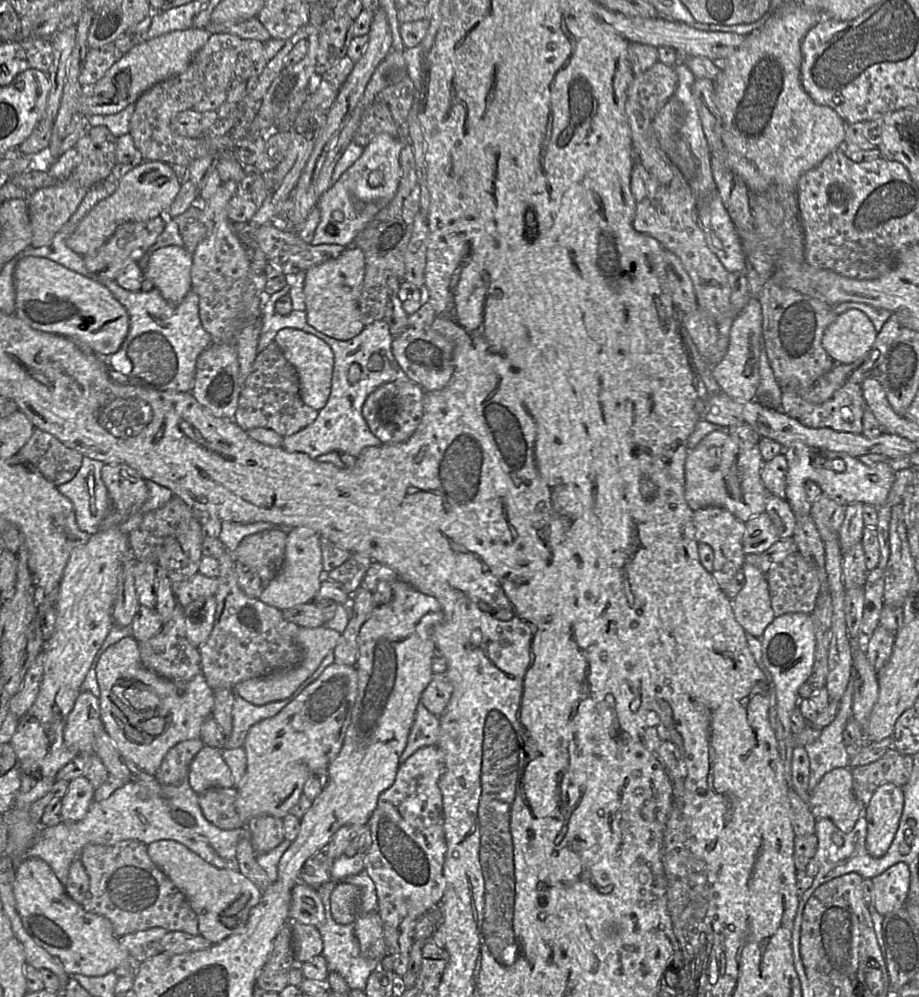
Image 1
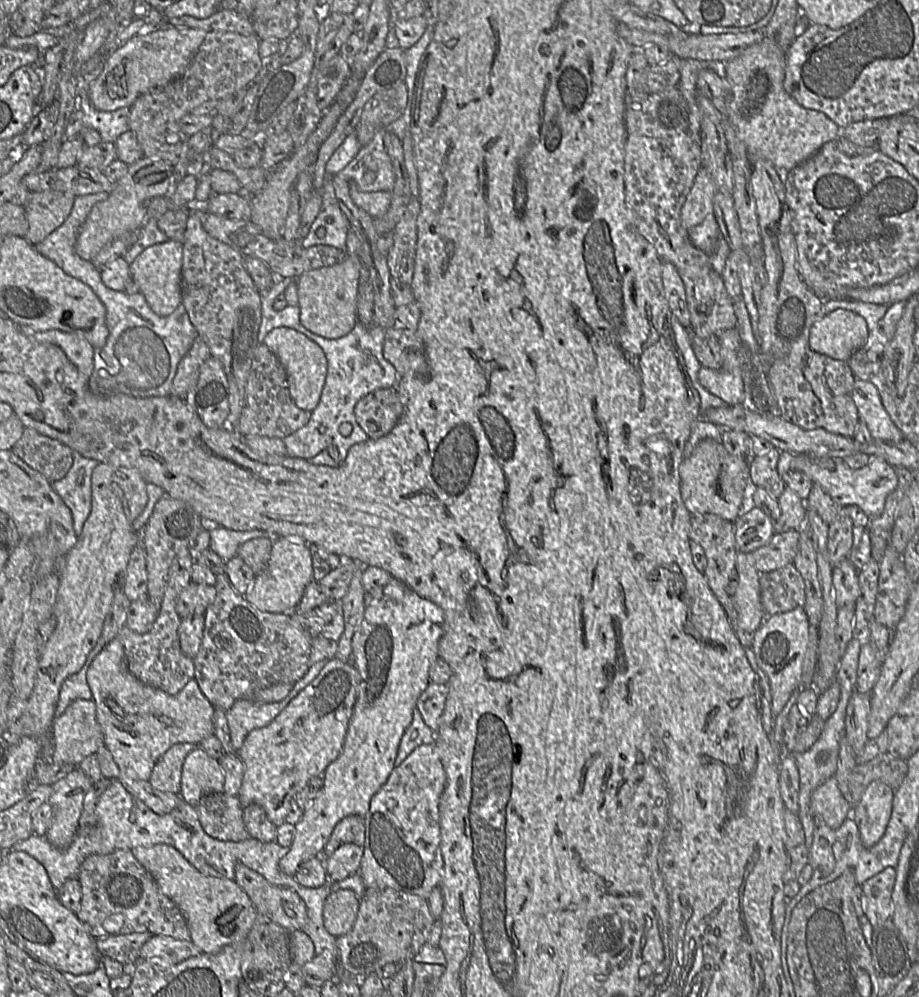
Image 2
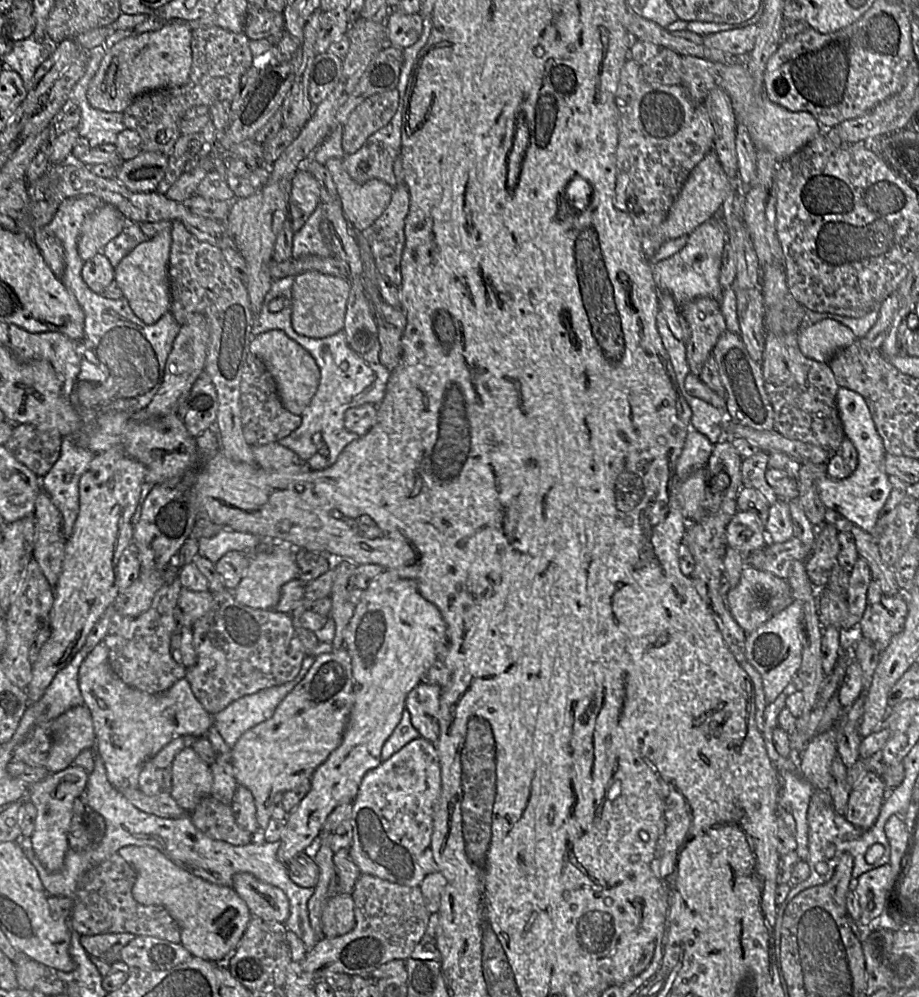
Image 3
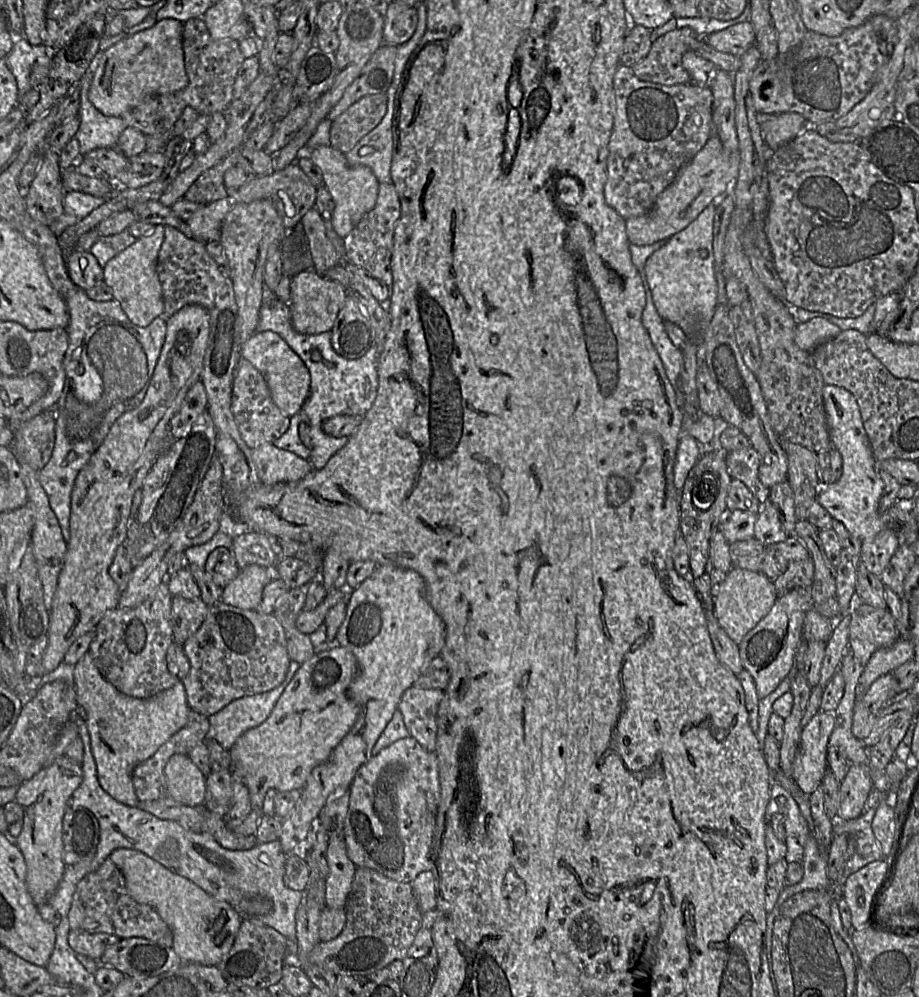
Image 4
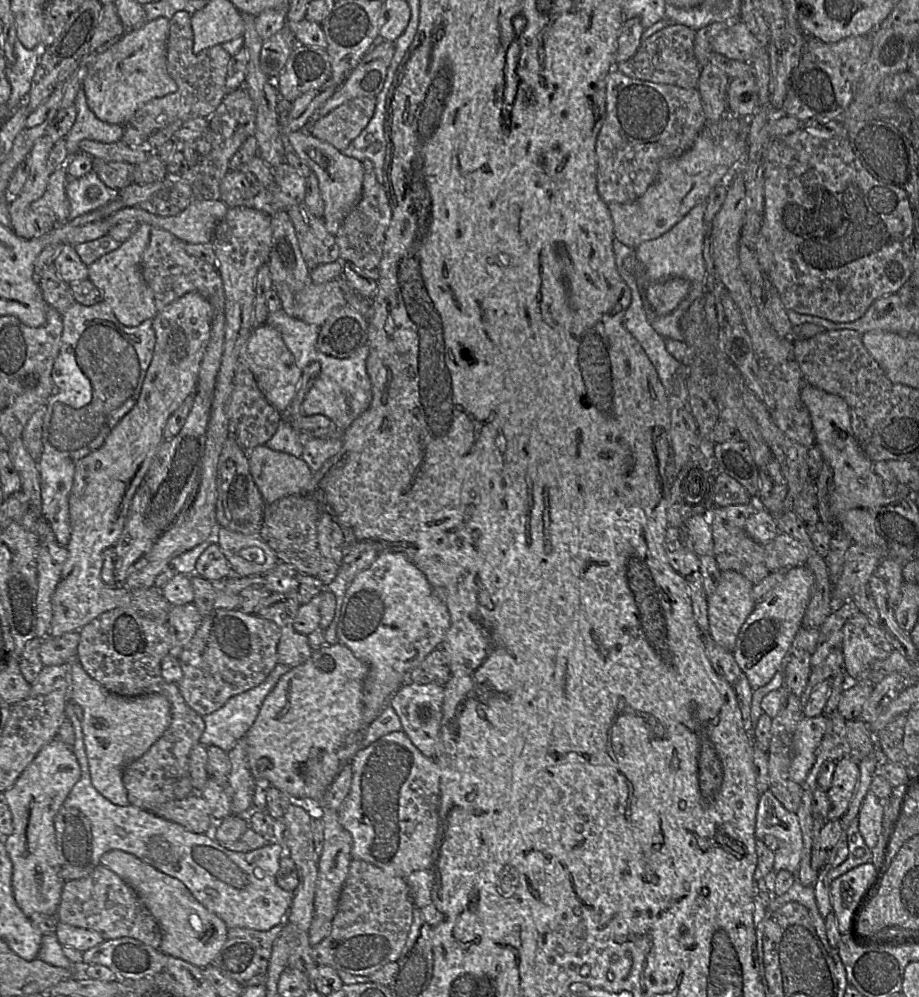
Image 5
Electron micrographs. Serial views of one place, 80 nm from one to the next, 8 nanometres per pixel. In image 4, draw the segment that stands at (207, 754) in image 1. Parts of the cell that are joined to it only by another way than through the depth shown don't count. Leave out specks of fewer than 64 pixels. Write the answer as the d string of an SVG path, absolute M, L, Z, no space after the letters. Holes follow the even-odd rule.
M174 755L165 768L167 794L190 807L204 806L206 778L189 755Z

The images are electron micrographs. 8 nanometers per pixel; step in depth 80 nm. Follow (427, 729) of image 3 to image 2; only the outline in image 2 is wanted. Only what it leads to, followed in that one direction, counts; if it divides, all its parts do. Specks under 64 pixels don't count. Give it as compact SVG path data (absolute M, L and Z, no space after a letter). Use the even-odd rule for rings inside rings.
M430 682L417 700L416 709L419 711L425 724L434 732L438 730L448 690L447 684Z

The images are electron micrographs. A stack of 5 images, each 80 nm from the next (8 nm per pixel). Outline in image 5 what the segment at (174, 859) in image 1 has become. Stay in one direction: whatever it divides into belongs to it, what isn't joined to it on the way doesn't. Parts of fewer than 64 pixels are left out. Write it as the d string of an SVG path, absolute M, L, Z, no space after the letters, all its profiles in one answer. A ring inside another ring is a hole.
M122 850L104 854L100 865L116 873L133 888L155 918L162 933L160 951L201 968L212 964L227 939L229 929L222 919L196 900L180 880Z

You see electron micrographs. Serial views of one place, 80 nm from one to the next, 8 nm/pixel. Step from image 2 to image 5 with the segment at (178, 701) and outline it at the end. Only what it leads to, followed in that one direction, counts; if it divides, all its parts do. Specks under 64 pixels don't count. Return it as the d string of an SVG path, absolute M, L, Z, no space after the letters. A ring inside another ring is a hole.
M78 659L67 665L72 678L72 700L83 709L81 719L92 785L113 804L128 806L123 770L143 756L171 723L171 705L160 694L123 697L110 693L84 670Z

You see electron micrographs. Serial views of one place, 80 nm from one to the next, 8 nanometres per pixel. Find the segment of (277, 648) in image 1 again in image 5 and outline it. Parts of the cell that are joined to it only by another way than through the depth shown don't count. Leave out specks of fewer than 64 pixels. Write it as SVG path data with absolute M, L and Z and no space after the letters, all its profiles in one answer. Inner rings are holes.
M213 610L194 634L180 656L183 677L178 683L179 692L188 706L202 717L208 716L226 702L263 683L278 664L277 648L281 638L278 625L268 619L240 610Z

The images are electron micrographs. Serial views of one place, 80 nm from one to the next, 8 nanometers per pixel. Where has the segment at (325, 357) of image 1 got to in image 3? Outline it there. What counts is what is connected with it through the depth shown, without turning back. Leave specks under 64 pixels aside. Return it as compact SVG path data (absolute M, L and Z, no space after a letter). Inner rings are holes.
M279 329L255 336L250 343L250 353L258 357L272 375L283 406L291 413L301 415L310 404L320 382L320 369L314 357Z

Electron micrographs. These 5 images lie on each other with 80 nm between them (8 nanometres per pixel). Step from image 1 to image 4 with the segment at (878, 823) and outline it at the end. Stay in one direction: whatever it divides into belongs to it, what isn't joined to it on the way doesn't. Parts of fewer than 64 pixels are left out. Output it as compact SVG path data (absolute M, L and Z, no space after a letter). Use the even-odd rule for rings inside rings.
M851 764L840 783L840 806L836 817L843 820L858 818L873 789L869 769L865 765Z

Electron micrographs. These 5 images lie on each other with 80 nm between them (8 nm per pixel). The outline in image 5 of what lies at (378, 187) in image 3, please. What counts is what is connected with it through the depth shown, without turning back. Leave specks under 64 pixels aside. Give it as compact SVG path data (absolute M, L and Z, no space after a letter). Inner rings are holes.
M307 131L282 132L282 140L285 154L294 152L316 175L324 202L322 218L327 231L335 236L345 217L361 199L364 177L362 161L344 155L332 145L313 137Z

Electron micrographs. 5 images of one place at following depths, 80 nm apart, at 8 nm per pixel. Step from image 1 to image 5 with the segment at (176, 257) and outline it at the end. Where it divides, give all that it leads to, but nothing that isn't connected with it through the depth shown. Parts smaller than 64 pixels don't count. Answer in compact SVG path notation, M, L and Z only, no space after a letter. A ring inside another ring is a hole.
M140 224L137 231L119 248L88 265L88 280L99 289L103 301L111 306L119 322L129 327L138 326L148 319L152 320L158 313L153 292L140 270L140 261L148 246L151 230L150 225Z

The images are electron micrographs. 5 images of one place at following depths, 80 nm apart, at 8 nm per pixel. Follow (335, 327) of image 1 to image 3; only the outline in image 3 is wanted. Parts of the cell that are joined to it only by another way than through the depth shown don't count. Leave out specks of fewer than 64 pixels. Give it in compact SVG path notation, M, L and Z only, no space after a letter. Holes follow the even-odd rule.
M318 271L297 275L291 288L291 323L295 332L311 338L326 338L343 330L351 279L331 276Z

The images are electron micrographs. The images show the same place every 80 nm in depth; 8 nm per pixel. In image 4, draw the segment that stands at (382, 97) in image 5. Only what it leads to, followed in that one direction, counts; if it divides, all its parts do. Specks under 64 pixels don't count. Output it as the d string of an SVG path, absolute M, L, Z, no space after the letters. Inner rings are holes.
M388 96L388 110L382 121L345 154L350 166L369 167L380 183L387 184L392 183L393 113L394 100L389 100Z

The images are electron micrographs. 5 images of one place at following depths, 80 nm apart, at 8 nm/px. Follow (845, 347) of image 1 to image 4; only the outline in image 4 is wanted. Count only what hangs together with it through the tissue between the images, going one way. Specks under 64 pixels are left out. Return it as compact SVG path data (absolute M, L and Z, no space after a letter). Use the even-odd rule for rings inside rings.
M814 318L796 325L795 342L806 352L813 351L817 346L836 337L842 330L823 318Z

